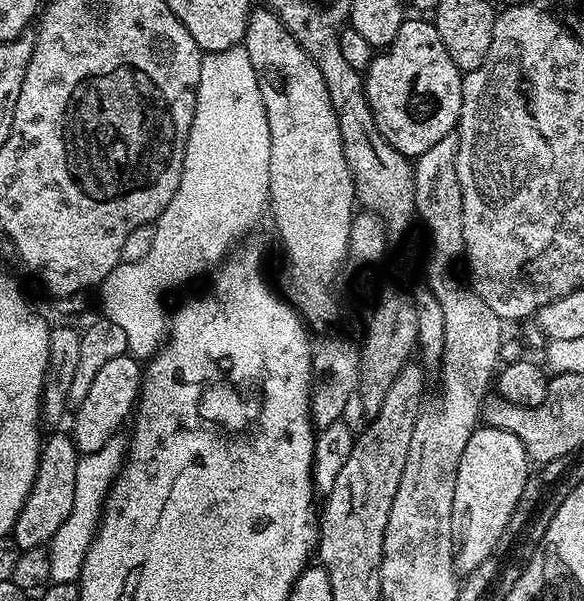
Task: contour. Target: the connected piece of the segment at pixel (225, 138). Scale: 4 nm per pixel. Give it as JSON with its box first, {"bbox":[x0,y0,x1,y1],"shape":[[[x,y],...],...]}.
{"bbox":[99,45,271,361],"shape":[[[238,45],[231,49],[222,51],[210,51],[201,60],[199,69],[199,85],[197,86],[197,100],[195,101],[195,117],[187,137],[185,146],[185,156],[183,157],[183,173],[179,181],[179,189],[175,189],[175,197],[163,209],[161,216],[157,218],[155,224],[155,241],[151,244],[151,249],[142,257],[140,261],[131,261],[130,263],[120,262],[111,273],[99,285],[101,291],[101,311],[100,314],[106,319],[110,319],[119,329],[123,329],[127,337],[129,346],[128,354],[132,355],[138,361],[148,360],[156,351],[161,348],[162,343],[167,338],[169,329],[170,312],[165,312],[165,295],[172,293],[176,287],[181,287],[184,283],[189,283],[192,279],[200,277],[204,271],[212,272],[234,250],[235,245],[242,242],[241,239],[257,222],[261,219],[261,214],[266,214],[269,205],[269,170],[271,169],[271,133],[267,125],[267,109],[263,105],[263,93],[259,93],[259,81],[255,77],[255,69],[251,65],[251,57],[247,57],[244,46]]]}

